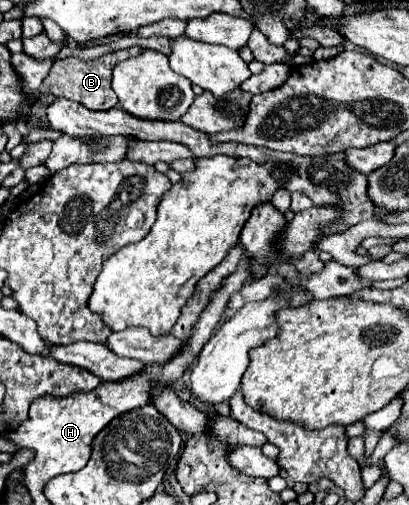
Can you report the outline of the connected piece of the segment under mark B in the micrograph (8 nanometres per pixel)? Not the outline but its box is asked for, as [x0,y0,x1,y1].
[44,46,142,110]

